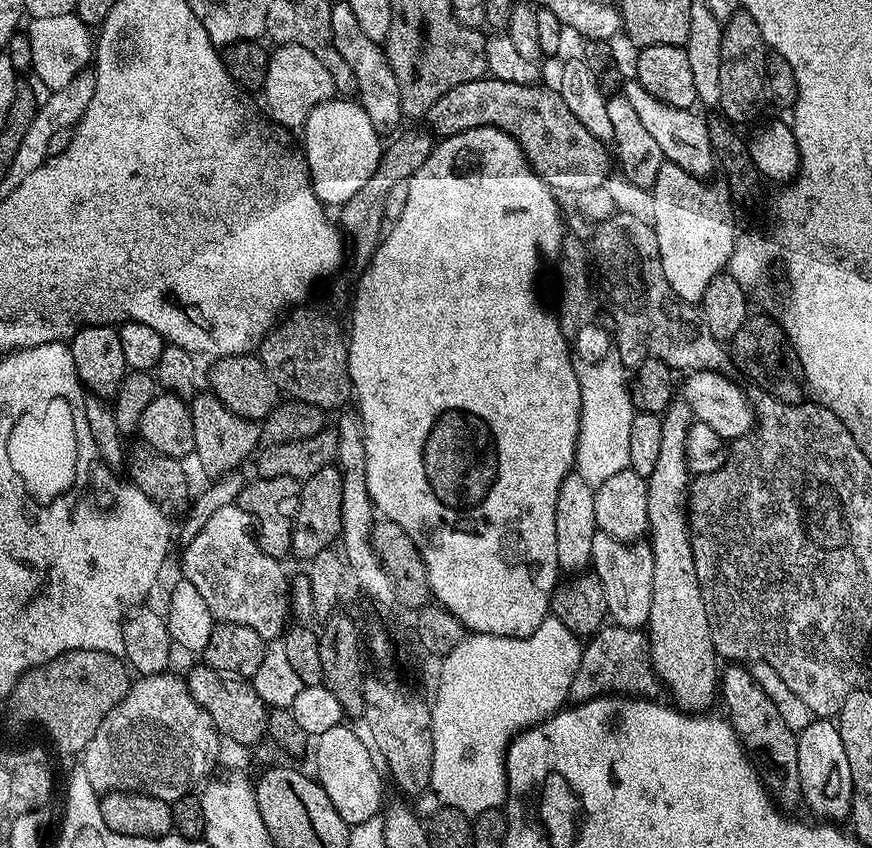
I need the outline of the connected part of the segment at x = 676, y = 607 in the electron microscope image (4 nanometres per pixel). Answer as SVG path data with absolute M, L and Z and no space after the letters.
M682 398L673 399L672 405L662 413L662 450L658 453L658 463L654 474L646 477L648 482L648 532L652 545L652 597L650 614L646 625L648 653L661 685L672 695L671 703L681 712L704 714L718 696L718 657L714 642L710 638L710 622L698 582L692 553L692 536L688 533L686 501L690 473L686 462L686 434L694 422L690 406Z

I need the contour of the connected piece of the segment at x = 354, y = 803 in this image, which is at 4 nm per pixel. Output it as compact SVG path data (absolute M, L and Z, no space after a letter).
M342 722L338 726L330 726L326 734L315 737L314 740L315 779L320 781L322 790L326 790L326 798L334 802L334 806L339 808L342 818L350 826L377 816L381 811L380 803L384 800L384 784L380 781L379 770L376 769L377 757L366 743L365 737L361 736L354 729L347 728L347 723Z

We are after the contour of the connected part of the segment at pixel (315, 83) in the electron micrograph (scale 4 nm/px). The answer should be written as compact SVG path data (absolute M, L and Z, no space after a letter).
M282 44L271 49L262 95L264 95L265 102L268 103L266 112L271 119L282 125L283 128L300 130L303 129L310 110L314 110L314 106L318 106L322 102L333 99L337 95L337 90L334 86L334 78L330 78L330 70L326 70L326 66L322 66L322 62L318 62L318 58L314 58L314 54L310 54L310 50L306 50L306 46Z

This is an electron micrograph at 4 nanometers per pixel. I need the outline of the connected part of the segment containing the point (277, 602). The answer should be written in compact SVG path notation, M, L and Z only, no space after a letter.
M239 503L222 506L210 517L210 522L198 530L193 540L187 541L184 547L183 579L188 580L198 589L198 594L206 598L206 606L210 606L213 617L225 624L250 626L254 634L261 636L266 642L271 642L285 631L290 617L290 576L284 573L284 568L277 557L266 554L260 548L260 541L254 535L254 524L247 512Z

